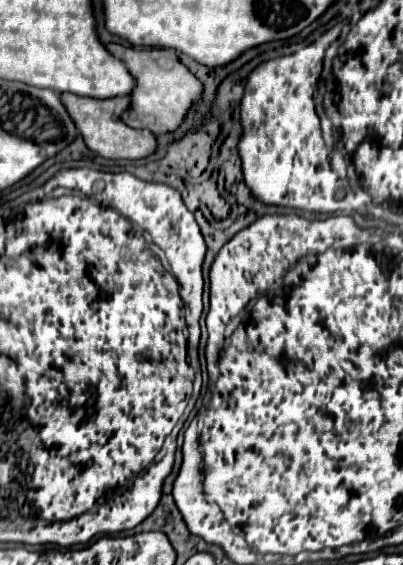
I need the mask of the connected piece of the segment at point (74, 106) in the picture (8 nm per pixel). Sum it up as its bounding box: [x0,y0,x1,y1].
[60,93,156,159]

